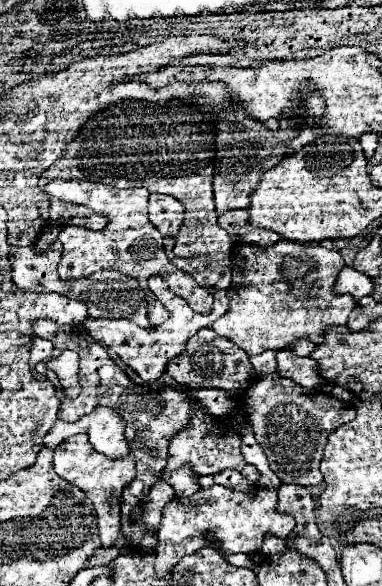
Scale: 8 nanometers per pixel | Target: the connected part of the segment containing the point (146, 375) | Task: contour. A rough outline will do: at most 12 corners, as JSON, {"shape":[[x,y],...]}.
{"shape":[[160,276],[148,288],[170,312],[158,328],[92,320],[88,334],[114,350],[144,382],[226,310],[226,290],[210,314],[196,314]]}

